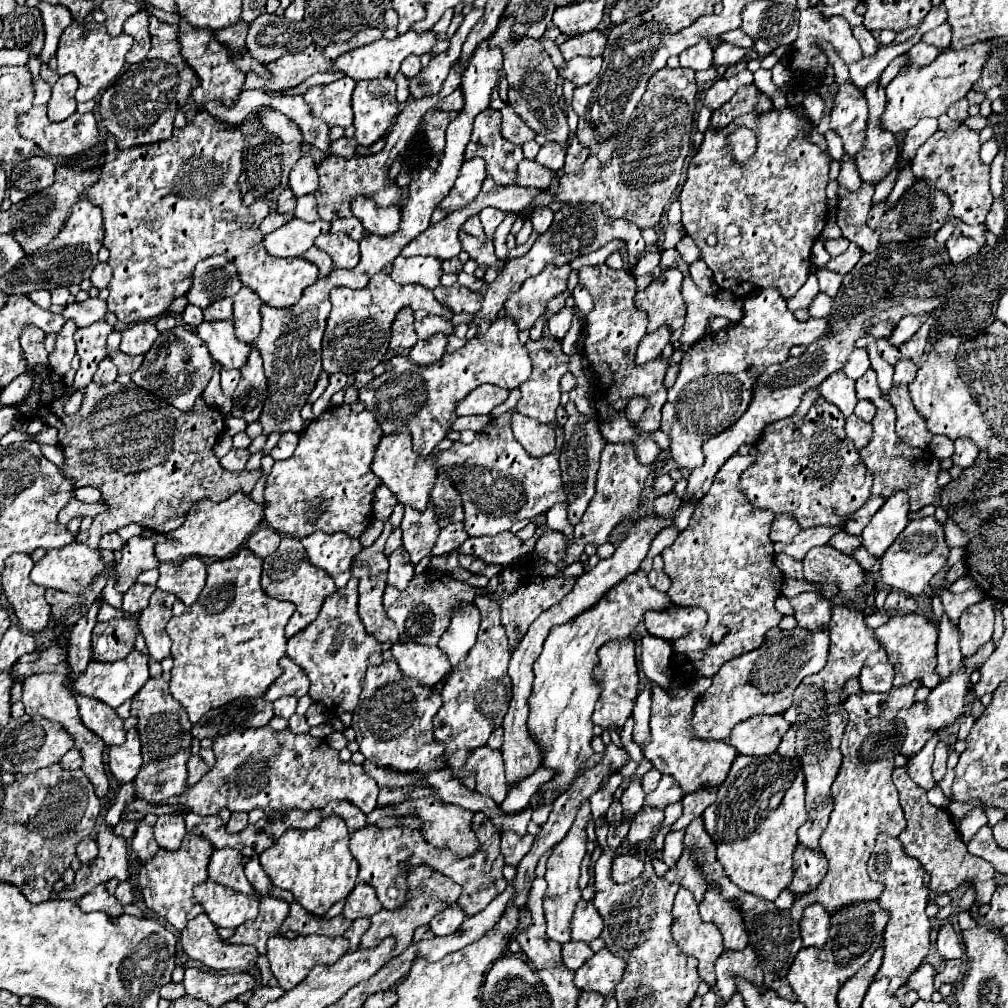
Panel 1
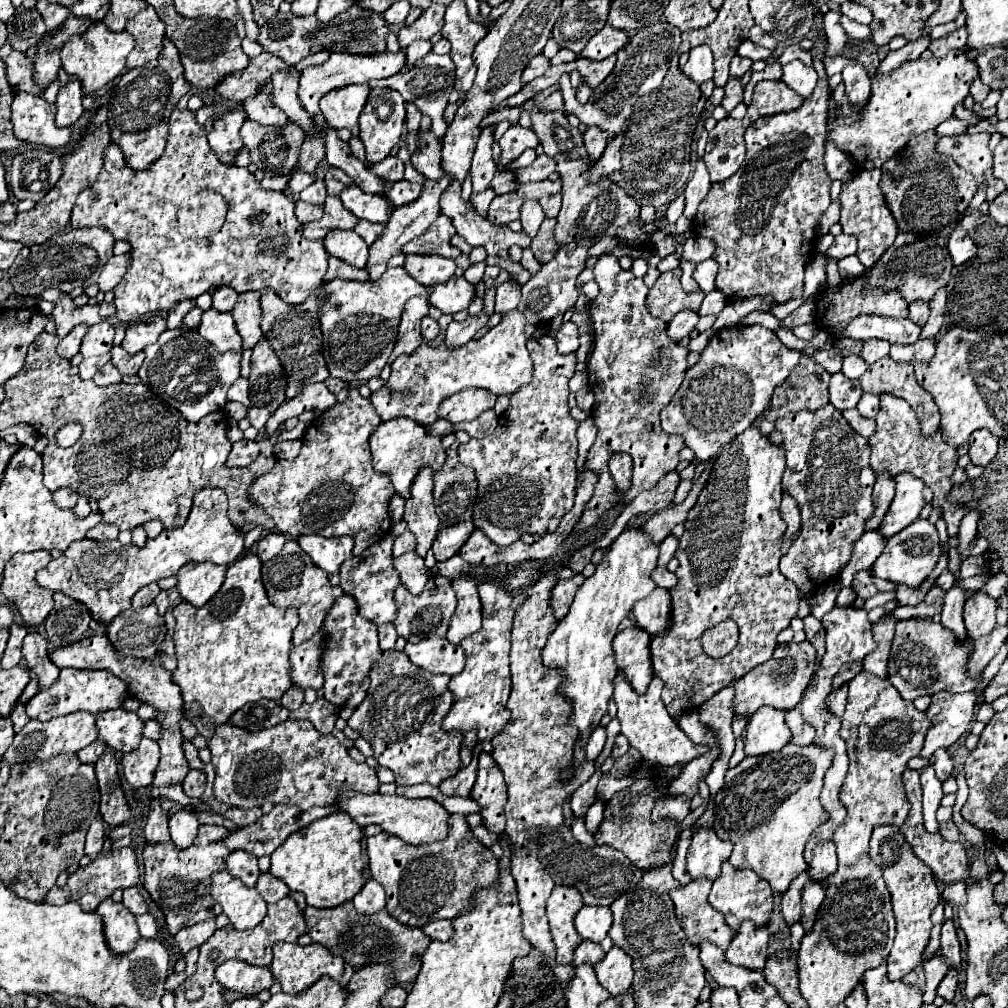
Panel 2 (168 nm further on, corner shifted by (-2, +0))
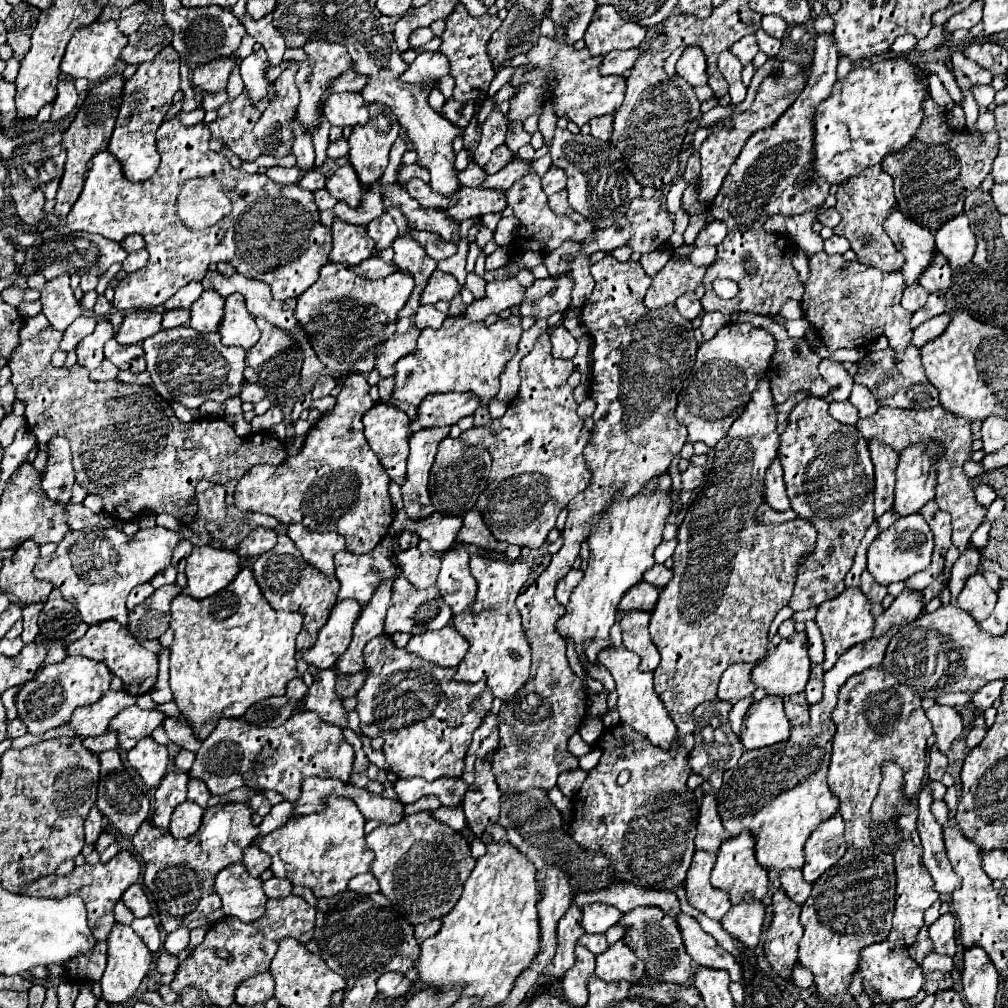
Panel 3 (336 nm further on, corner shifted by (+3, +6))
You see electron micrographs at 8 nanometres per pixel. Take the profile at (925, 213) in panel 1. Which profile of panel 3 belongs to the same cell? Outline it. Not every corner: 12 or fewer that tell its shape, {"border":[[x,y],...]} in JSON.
{"border":[[928,94],[882,160],[898,208],[936,232],[990,174],[996,130],[952,130]]}

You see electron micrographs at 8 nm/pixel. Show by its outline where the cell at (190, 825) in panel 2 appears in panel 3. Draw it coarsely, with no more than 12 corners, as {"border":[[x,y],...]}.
{"border":[[182,802],[170,822],[174,838],[196,834],[202,812],[194,802]]}

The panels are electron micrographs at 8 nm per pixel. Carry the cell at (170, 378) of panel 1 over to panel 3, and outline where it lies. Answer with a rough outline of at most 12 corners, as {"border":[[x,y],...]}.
{"border":[[188,326],[142,342],[154,390],[198,408],[244,386],[246,350]]}

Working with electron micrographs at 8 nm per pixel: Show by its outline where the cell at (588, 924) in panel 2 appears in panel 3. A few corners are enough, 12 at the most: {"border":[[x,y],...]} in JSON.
{"border":[[606,904],[582,908],[582,926],[590,934],[604,934],[618,924],[622,912]]}

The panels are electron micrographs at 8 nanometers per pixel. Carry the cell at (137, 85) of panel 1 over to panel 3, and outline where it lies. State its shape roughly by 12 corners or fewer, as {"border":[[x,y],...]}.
{"border":[[166,46],[126,80],[108,150],[130,182],[160,166],[156,130],[180,90]]}

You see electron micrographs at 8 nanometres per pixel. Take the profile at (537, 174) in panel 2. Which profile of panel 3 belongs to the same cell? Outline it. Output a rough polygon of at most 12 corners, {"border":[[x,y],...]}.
{"border":[[512,160],[482,188],[508,190],[532,162]]}

